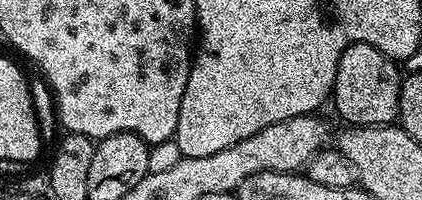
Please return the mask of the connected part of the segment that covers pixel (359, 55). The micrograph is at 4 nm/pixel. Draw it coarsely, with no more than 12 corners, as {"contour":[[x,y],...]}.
{"contour":[[345,47],[333,105],[351,127],[398,122],[400,66]]}

